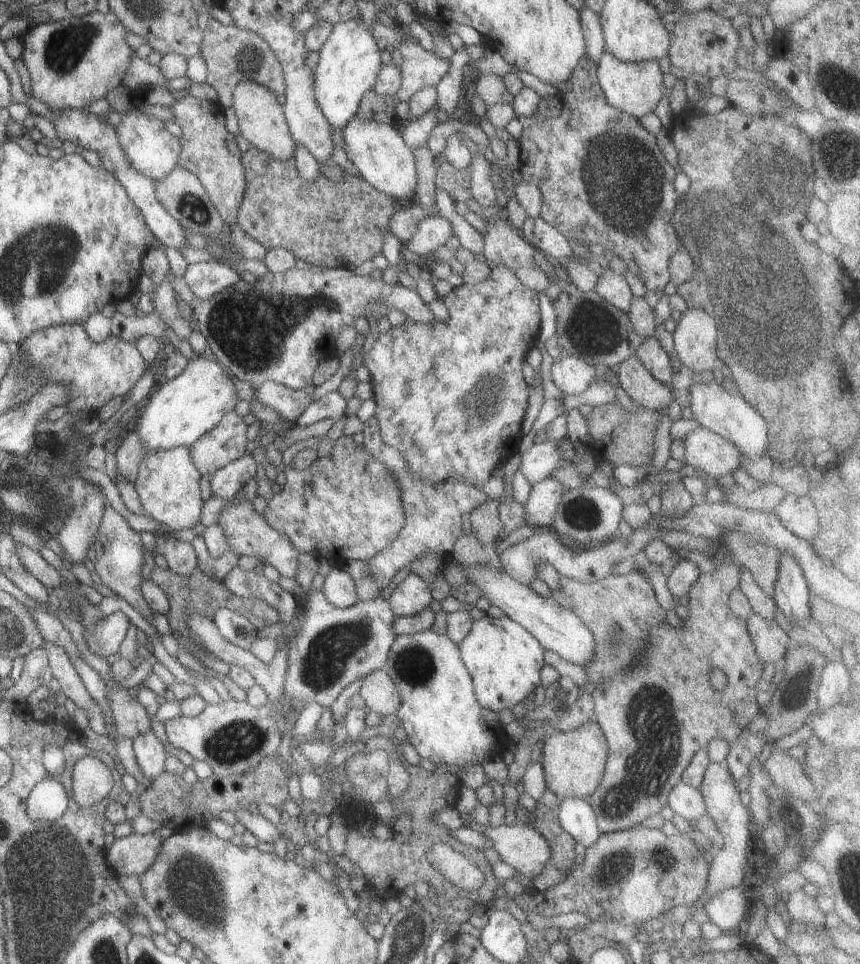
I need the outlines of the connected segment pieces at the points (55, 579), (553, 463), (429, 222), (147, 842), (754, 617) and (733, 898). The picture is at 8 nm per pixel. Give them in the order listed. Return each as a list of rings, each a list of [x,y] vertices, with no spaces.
[[[15,543],[15,550],[19,562],[25,567],[25,570],[36,578],[46,589],[55,588],[57,586],[63,586],[61,582],[61,576],[58,574],[58,570],[39,555],[38,550],[33,550],[28,546]]]
[[[544,441],[533,445],[519,458],[519,472],[529,485],[547,478],[553,469],[559,468],[563,453],[557,450],[558,441]]]
[[[437,214],[427,215],[416,224],[413,236],[403,245],[417,256],[429,256],[437,247],[445,244],[451,235],[454,232],[447,220]]]
[[[153,833],[137,834],[115,839],[109,848],[104,848],[103,858],[115,876],[143,874],[155,860],[161,846],[161,838]]]
[[[753,612],[744,621],[757,658],[763,664],[781,660],[791,645],[785,631],[773,619]]]
[[[731,887],[709,897],[701,910],[707,914],[709,922],[718,926],[723,932],[736,931],[737,924],[747,915],[745,896],[742,887]]]

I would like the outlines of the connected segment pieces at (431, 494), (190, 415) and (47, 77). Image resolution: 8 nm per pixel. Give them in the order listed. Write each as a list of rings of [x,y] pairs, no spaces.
[[[371,416],[363,423],[362,447],[375,457],[396,478],[400,490],[400,503],[404,512],[404,523],[397,536],[377,554],[367,560],[352,559],[345,561],[343,570],[353,579],[356,597],[359,601],[380,597],[379,592],[390,585],[393,575],[410,563],[414,558],[423,556],[425,552],[440,555],[447,554],[453,543],[462,535],[461,516],[471,512],[473,508],[485,502],[488,498],[479,486],[465,481],[447,479],[441,482],[430,483],[412,477],[406,469],[405,459],[401,453],[387,446],[380,437],[376,418]]]
[[[195,355],[188,359],[185,368],[175,378],[167,380],[162,386],[159,385],[159,388],[153,393],[148,393],[145,396],[140,403],[138,416],[134,418],[133,430],[138,434],[146,451],[167,450],[179,445],[188,447],[202,434],[211,430],[225,413],[233,411],[233,406],[239,401],[236,392],[237,389],[230,379],[229,373],[222,365],[203,355]]]
[[[107,11],[37,23],[22,34],[20,56],[29,73],[32,96],[48,109],[83,109],[120,84],[133,51],[125,43],[126,30]]]

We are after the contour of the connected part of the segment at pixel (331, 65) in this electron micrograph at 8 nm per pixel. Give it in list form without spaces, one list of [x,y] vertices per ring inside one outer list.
[[[353,19],[335,23],[326,41],[317,51],[317,66],[312,69],[314,99],[325,120],[333,129],[342,129],[347,121],[356,114],[359,99],[375,84],[381,68],[380,50],[364,22]]]

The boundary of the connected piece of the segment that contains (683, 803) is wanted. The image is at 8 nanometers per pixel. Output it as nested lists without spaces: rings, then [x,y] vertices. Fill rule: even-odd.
[[[679,782],[671,788],[666,798],[666,804],[673,814],[682,816],[688,822],[706,814],[706,808],[701,793],[695,787]]]

